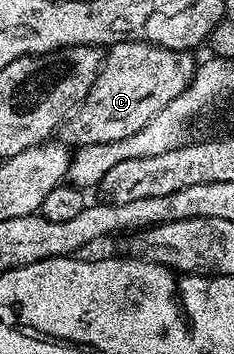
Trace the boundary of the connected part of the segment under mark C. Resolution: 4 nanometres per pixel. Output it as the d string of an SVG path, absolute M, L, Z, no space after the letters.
M116 42L107 47L100 64L100 71L88 95L62 127L63 141L76 148L90 144L103 144L107 141L119 140L124 136L131 136L139 129L146 128L146 124L158 112L162 112L162 108L170 103L170 100L191 84L198 65L197 59L194 60L192 57L191 53L167 50L165 46L158 46L154 42Z

